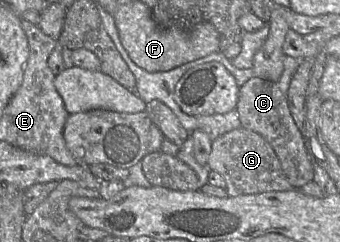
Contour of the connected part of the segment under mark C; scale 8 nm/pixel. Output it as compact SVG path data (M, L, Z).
M259 77L250 78L239 89L236 110L241 127L260 134L272 146L284 175L294 188L300 189L314 179L314 168L305 148L304 138L289 109L288 92L283 92L277 82Z

